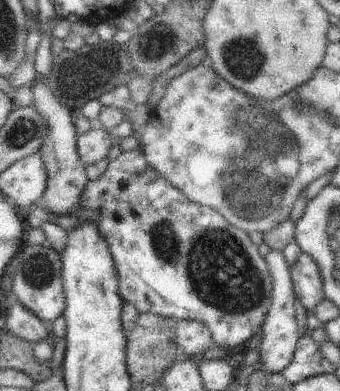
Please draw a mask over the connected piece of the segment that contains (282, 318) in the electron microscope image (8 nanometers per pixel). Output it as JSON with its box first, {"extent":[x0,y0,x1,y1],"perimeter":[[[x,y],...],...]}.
{"extent":[259,250,301,374],"perimeter":[[[271,250],[266,256],[274,278],[273,306],[269,311],[267,324],[263,329],[262,344],[259,346],[261,368],[269,374],[284,374],[285,370],[293,364],[297,349],[301,341],[299,336],[299,322],[297,322],[297,308],[295,300],[297,293],[292,277],[292,266],[287,262],[287,256],[283,250]]]}

